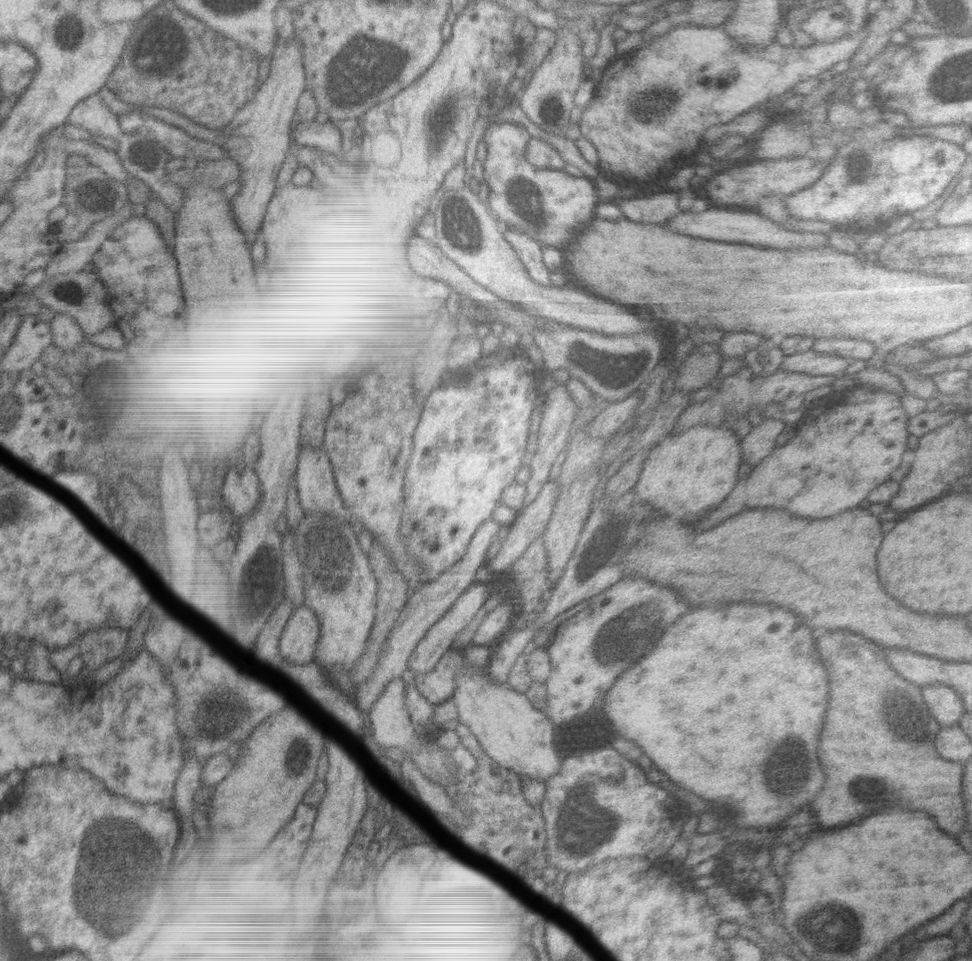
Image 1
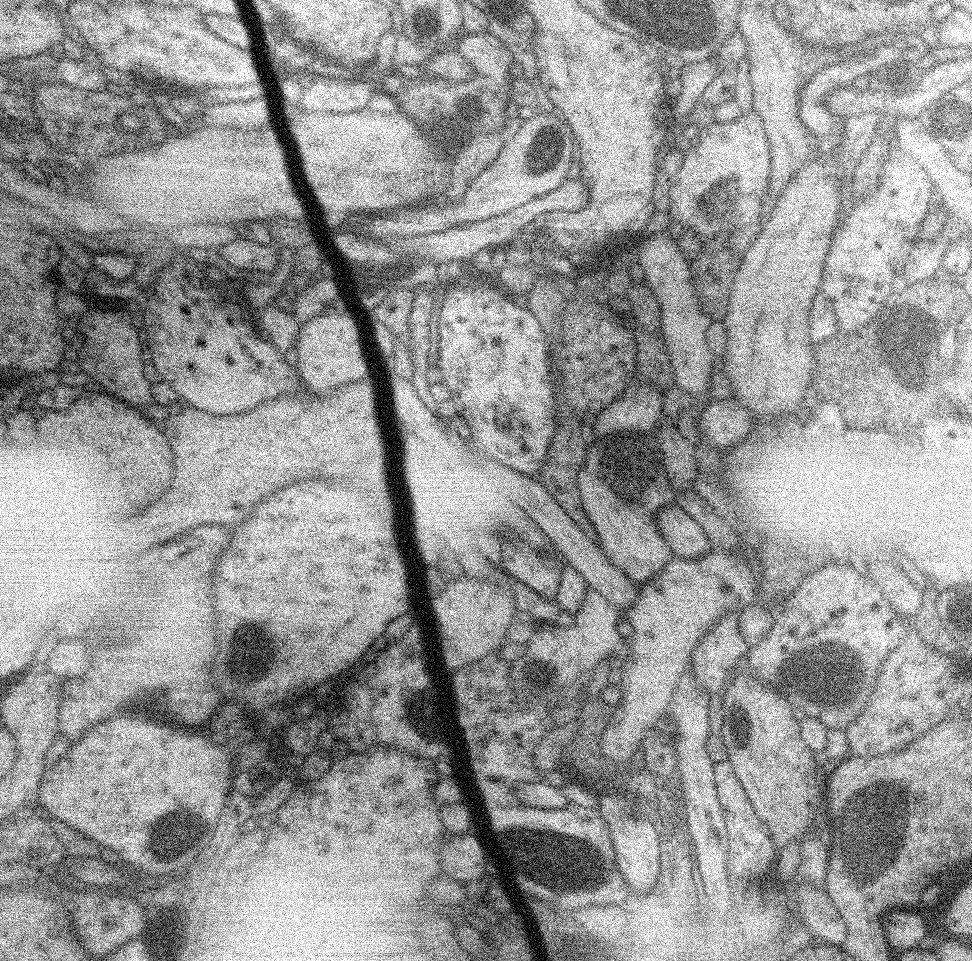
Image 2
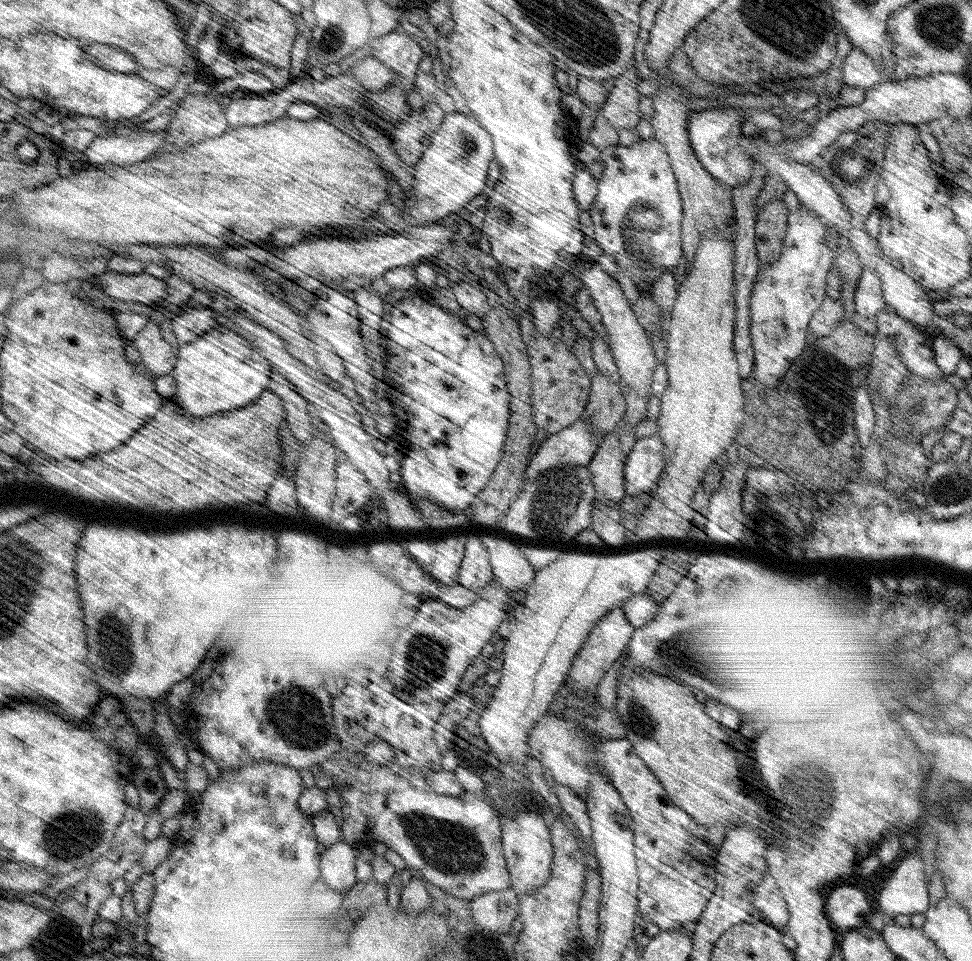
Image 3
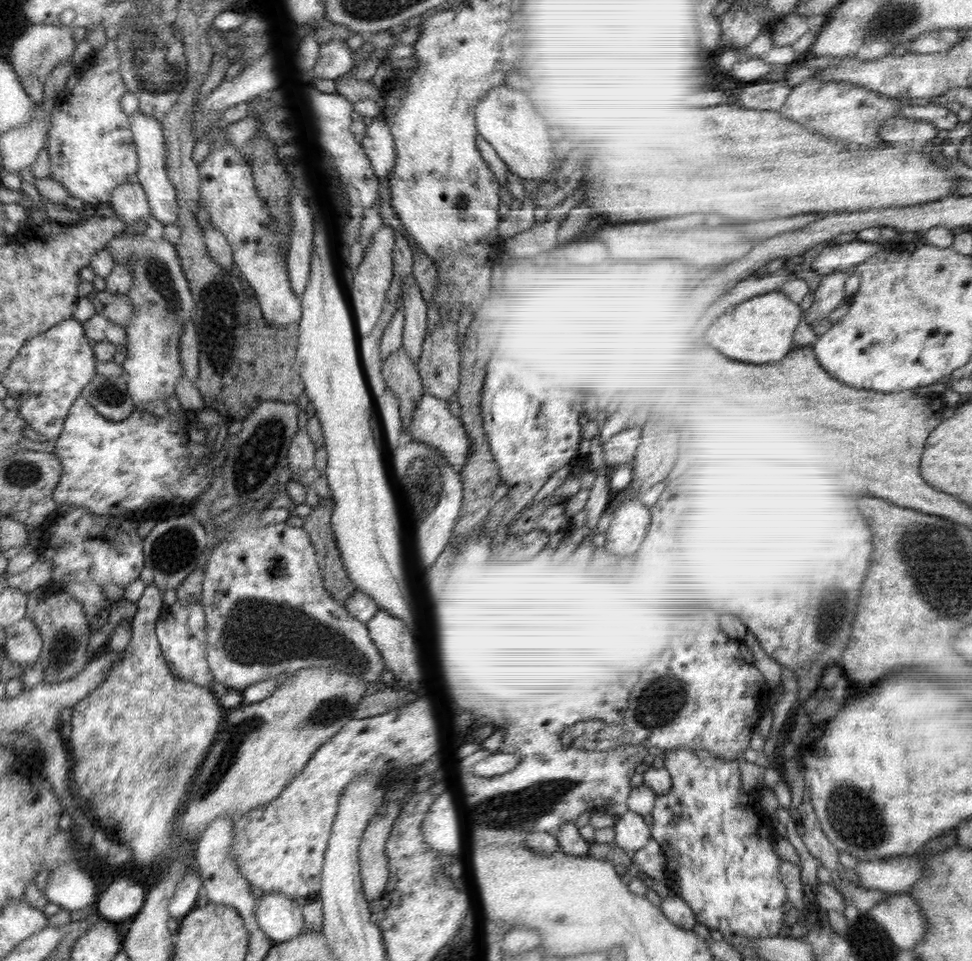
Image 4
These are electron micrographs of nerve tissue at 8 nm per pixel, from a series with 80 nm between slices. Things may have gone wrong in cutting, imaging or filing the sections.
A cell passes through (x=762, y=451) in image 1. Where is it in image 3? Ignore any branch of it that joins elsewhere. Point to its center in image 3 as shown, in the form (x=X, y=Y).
(x=157, y=354)

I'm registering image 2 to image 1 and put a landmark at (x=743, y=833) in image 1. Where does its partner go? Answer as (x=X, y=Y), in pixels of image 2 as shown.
(x=269, y=727)

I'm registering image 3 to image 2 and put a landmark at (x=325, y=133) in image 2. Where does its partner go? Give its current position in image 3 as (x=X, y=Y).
(x=248, y=147)

